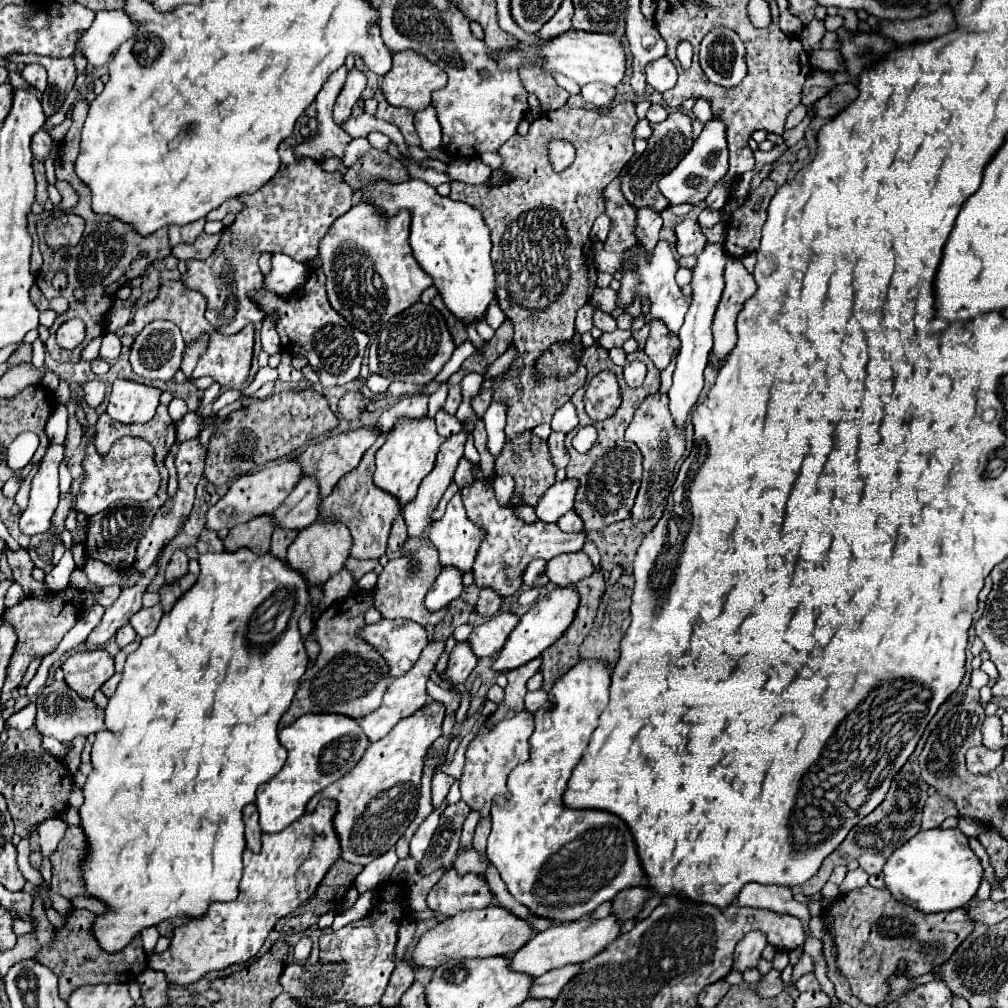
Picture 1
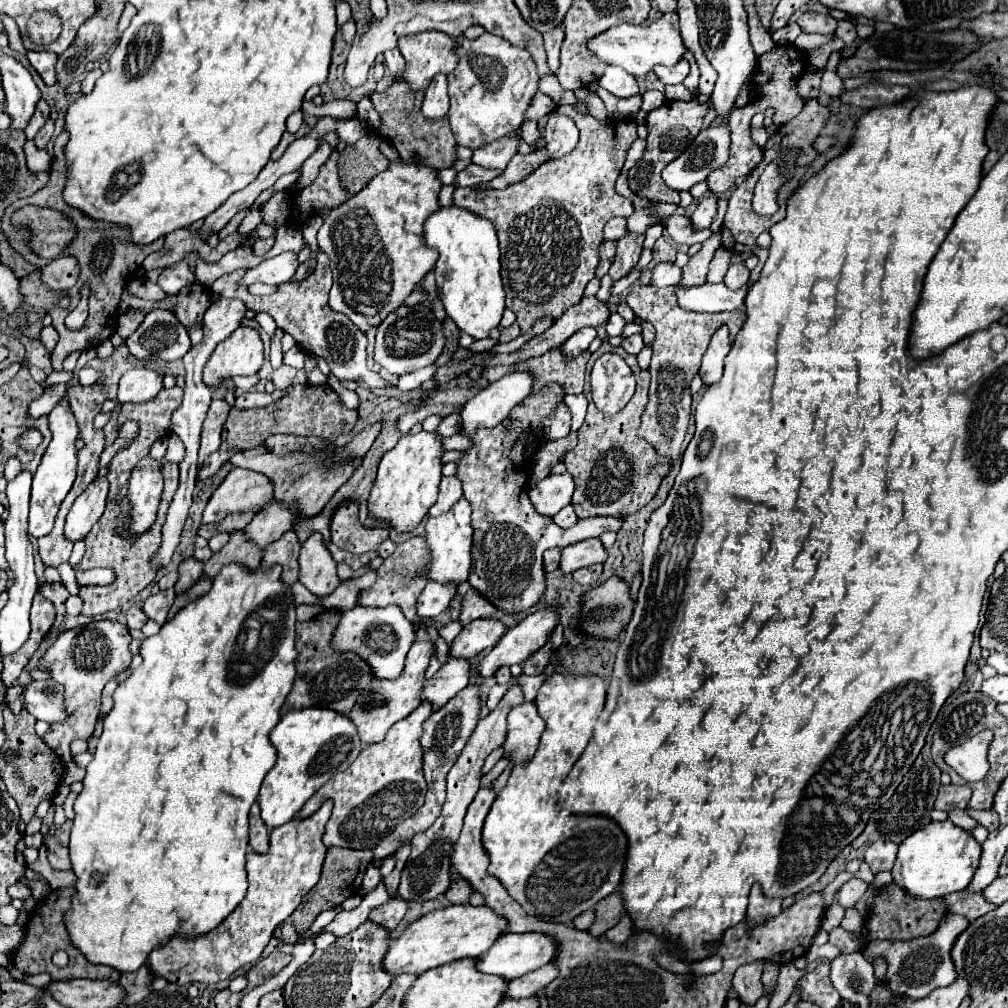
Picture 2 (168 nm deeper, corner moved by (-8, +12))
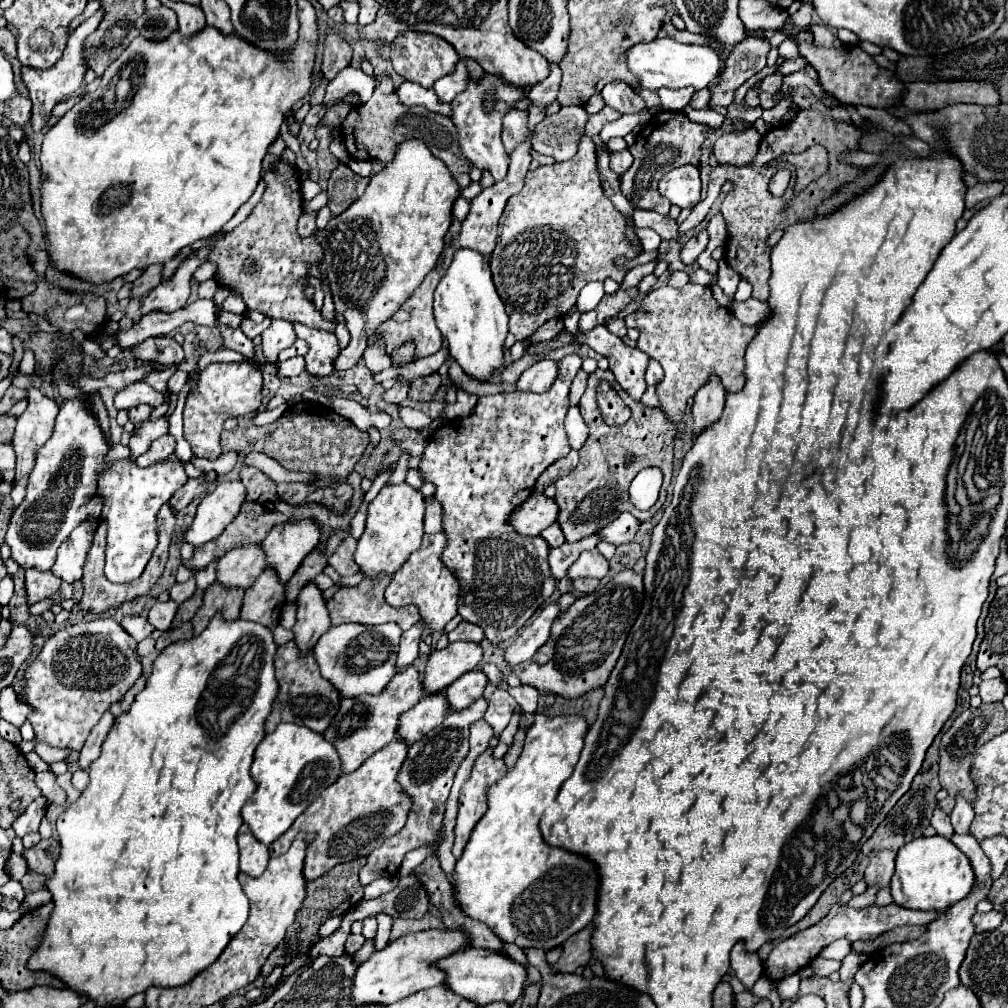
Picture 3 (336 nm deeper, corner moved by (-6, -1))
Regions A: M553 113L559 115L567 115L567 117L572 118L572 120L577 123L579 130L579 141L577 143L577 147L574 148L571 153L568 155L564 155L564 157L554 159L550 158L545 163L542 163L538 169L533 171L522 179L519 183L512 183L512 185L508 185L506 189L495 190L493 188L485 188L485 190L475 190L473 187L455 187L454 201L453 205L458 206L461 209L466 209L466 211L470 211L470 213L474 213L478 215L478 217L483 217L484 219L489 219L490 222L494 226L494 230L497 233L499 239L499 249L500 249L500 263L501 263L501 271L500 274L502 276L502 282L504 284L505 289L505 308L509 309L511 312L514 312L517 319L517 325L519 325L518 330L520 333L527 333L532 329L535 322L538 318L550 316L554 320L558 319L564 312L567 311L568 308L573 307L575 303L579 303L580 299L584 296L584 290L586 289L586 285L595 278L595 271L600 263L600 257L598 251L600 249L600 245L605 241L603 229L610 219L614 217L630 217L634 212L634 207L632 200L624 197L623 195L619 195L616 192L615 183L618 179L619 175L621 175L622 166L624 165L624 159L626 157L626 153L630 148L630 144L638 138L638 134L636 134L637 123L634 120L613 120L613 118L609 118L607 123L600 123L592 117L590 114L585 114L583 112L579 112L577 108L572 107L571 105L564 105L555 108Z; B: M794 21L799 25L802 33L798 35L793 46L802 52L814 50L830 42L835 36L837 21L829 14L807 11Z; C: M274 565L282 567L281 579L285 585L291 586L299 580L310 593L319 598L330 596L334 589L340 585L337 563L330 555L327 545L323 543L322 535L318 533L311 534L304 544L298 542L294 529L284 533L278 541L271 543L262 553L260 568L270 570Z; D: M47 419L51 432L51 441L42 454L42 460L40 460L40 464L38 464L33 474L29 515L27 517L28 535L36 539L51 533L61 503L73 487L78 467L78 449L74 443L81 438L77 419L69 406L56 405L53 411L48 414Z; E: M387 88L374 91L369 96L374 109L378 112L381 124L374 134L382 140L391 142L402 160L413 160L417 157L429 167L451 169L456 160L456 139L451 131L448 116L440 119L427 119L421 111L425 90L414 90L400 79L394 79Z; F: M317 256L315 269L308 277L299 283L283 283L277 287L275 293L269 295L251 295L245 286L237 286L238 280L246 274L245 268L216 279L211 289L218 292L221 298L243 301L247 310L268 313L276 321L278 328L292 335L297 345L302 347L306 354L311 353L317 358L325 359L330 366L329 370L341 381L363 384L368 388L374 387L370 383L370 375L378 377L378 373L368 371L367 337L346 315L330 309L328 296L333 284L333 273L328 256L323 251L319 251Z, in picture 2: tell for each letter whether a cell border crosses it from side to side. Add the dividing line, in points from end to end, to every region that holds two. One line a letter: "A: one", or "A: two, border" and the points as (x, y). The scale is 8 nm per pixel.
A: one
B: two, border (802, 33), (818, 33), (833, 34)
C: two, border (301, 544), (298, 553), (299, 579)
D: one
E: one
F: one

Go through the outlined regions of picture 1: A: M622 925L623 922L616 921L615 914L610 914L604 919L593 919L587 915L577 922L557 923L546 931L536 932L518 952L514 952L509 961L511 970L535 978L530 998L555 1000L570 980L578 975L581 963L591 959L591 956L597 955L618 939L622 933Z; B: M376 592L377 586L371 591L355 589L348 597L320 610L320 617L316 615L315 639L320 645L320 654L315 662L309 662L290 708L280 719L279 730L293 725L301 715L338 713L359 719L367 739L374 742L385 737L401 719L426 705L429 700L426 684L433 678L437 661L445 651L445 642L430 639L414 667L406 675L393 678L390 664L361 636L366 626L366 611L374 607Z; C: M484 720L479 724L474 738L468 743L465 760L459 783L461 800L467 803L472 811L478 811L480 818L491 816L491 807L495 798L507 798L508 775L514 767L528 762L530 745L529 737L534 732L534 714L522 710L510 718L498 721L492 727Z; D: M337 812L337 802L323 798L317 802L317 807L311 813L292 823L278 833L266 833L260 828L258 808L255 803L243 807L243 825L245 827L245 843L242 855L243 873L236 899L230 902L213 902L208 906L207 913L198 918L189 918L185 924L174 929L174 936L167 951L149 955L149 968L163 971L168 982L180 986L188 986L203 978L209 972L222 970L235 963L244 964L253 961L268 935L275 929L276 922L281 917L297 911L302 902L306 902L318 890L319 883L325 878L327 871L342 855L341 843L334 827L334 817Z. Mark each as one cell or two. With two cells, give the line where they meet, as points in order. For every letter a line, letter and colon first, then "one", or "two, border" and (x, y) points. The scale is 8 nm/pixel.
A: two, border (580, 964), (578, 962), (565, 964), (550, 969), (535, 978)
B: two, border (393, 678), (385, 689), (381, 703), (374, 710), (359, 719)
C: one
D: two, border (262, 831), (259, 851), (256, 853), (246, 848)

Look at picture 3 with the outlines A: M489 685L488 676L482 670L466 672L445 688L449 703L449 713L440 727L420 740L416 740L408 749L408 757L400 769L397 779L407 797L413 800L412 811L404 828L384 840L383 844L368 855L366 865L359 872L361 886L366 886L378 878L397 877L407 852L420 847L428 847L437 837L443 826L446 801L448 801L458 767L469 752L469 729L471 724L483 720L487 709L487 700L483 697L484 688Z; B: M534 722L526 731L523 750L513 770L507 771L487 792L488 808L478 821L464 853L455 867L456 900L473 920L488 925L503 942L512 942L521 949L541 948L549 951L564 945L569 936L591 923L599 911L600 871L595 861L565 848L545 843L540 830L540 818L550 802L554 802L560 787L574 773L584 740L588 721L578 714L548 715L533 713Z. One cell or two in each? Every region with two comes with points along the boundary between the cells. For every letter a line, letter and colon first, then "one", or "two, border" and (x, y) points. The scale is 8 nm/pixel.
A: two, border (482, 697), (460, 709), (449, 711)
B: one

